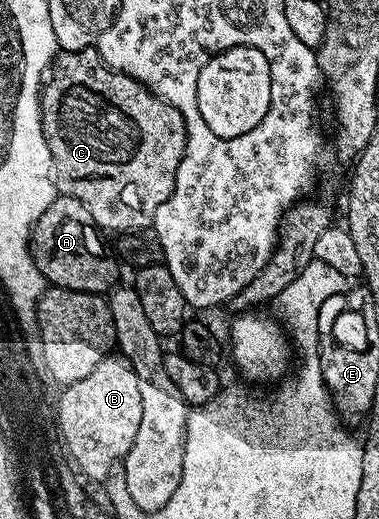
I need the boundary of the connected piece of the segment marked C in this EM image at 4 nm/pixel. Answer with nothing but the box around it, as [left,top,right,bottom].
[41,48,186,234]

